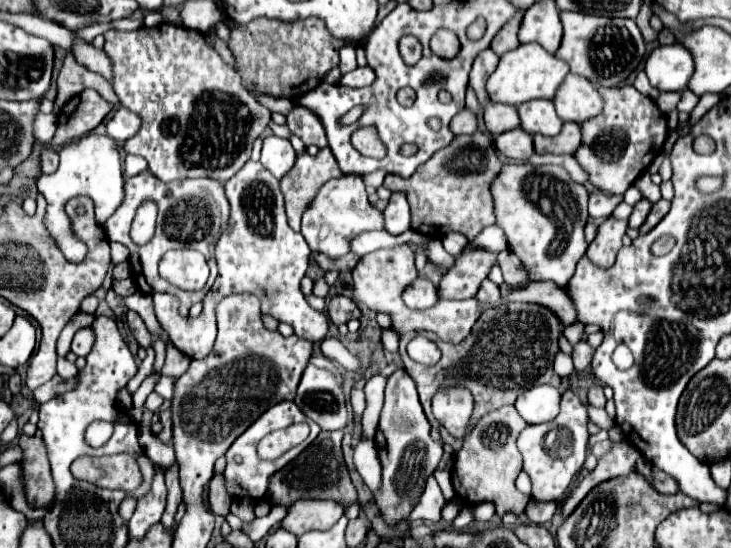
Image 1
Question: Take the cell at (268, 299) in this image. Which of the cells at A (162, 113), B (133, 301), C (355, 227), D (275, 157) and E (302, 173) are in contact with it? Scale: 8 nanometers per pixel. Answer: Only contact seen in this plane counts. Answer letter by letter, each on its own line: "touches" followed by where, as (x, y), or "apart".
A: touches (240, 168)
B: touches (164, 331)
C: touches (305, 241)
D: touches (268, 170)
E: touches (285, 208)

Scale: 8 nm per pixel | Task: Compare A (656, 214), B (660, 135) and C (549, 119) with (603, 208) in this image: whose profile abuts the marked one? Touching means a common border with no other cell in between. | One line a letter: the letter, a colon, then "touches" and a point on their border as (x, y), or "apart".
A: apart
B: touches (608, 193)
C: apart

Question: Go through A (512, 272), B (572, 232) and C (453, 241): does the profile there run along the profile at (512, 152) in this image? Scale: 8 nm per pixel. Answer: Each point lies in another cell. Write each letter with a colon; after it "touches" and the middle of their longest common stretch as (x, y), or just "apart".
A: apart
B: touches (517, 161)
C: apart

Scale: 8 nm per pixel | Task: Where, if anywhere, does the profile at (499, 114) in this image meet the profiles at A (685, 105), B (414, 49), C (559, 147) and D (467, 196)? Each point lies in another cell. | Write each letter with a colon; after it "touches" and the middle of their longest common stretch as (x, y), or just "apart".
A: apart
B: apart
C: apart
D: touches (487, 132)

